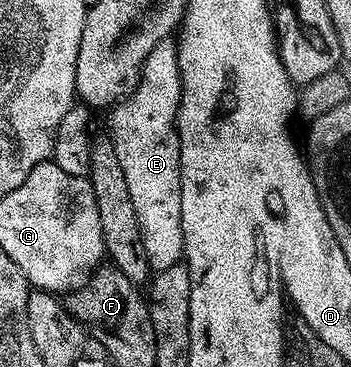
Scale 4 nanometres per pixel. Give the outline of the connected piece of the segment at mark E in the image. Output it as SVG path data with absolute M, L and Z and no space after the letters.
M172 39L161 40L147 54L141 67L141 78L136 88L112 109L108 131L113 137L115 154L119 154L119 166L127 177L127 190L131 190L131 202L135 202L135 214L143 234L143 250L147 254L150 269L162 272L167 266L182 263L183 218L179 210L181 197L181 167L179 166L179 138L177 137L177 108L181 104L181 71L177 65L177 45Z

